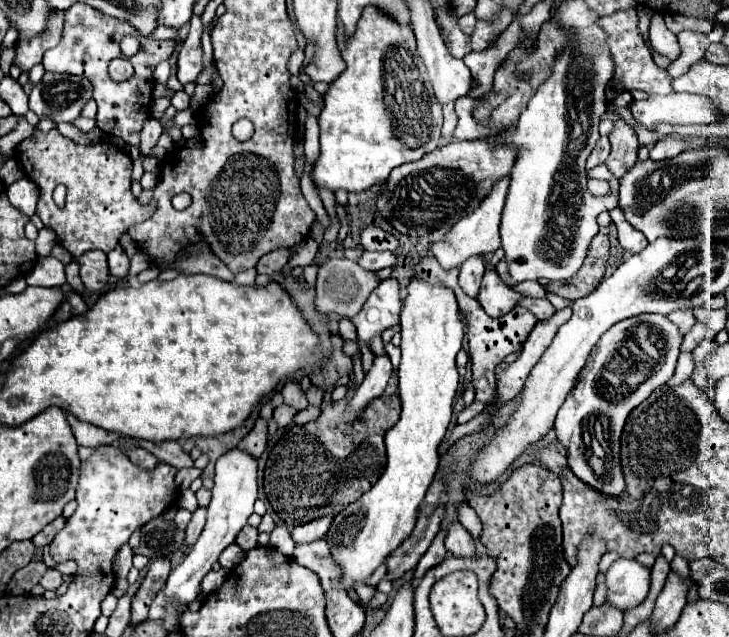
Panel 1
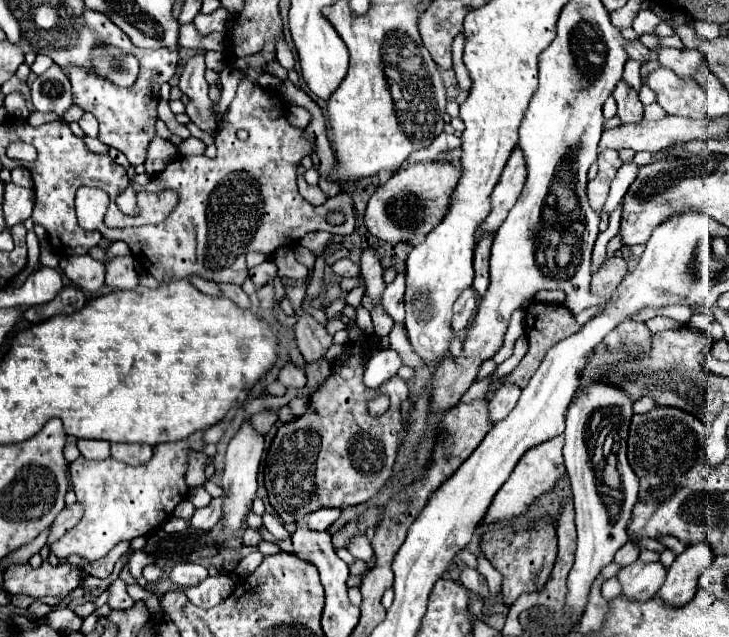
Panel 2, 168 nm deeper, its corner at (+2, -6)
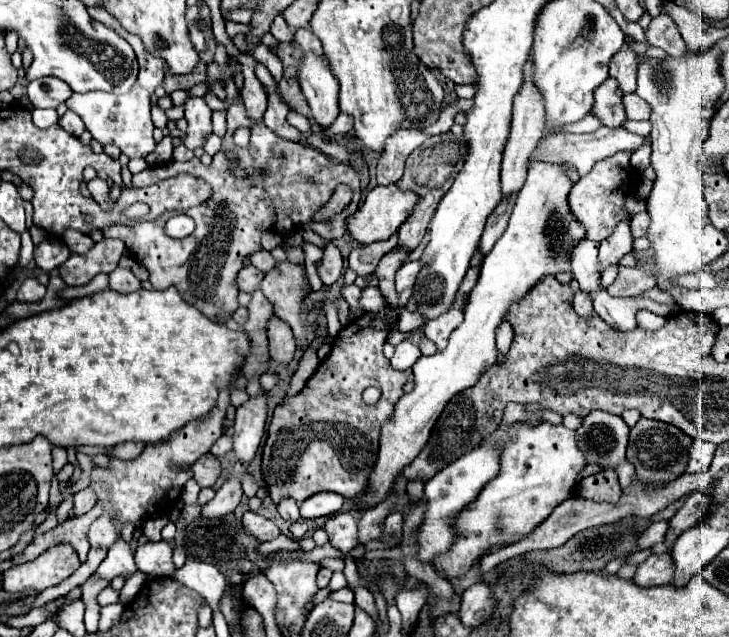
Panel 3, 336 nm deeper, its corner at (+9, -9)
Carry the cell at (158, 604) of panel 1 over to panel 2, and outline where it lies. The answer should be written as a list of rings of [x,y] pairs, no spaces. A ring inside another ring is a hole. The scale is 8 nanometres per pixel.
[[[179,563],[171,571],[171,581],[177,585],[197,585],[207,577],[207,569],[197,563]]]

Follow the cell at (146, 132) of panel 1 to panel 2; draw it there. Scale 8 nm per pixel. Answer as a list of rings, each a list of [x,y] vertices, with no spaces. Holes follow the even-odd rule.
[[[155,137],[149,145],[149,155],[145,161],[145,169],[149,175],[157,175],[161,169],[165,169],[165,165],[169,165],[175,157],[179,155],[179,149],[175,149],[175,145],[167,139]]]

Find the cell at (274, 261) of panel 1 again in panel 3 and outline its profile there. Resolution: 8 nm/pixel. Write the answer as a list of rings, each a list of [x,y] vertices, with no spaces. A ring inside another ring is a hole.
[[[244,266],[240,272],[238,272],[238,288],[242,292],[254,292],[258,290],[260,282],[264,278],[264,272],[260,272],[256,266]]]

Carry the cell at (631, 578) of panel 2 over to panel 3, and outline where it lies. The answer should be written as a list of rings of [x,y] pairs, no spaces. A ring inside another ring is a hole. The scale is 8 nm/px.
[[[652,554],[648,560],[638,564],[634,574],[634,584],[652,588],[652,586],[664,586],[670,584],[670,578],[674,574],[674,562],[670,554]]]

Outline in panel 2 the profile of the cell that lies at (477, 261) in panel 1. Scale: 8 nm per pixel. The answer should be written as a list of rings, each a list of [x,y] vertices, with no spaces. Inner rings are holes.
[[[467,289],[463,291],[463,295],[455,301],[453,305],[453,319],[451,319],[451,327],[453,327],[453,333],[459,333],[467,327],[473,311],[477,307],[477,301],[475,301],[475,289]]]

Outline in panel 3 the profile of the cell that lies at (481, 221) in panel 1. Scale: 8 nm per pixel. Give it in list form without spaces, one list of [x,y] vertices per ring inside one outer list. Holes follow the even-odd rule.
[[[526,62],[526,82],[522,86],[522,90],[516,94],[514,98],[514,114],[512,114],[512,130],[510,130],[510,138],[508,144],[504,148],[504,160],[502,160],[502,196],[512,196],[518,194],[518,190],[522,188],[524,180],[526,180],[526,172],[528,172],[528,160],[530,154],[534,152],[540,136],[542,136],[542,104],[538,102],[538,98],[534,98],[534,84],[530,82],[530,62]]]

